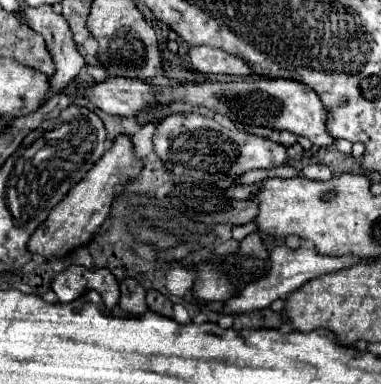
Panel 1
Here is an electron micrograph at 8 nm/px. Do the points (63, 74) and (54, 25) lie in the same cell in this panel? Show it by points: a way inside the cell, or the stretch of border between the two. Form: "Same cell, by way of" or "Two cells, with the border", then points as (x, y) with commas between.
Same cell, by way of (58, 55), (58, 44)

